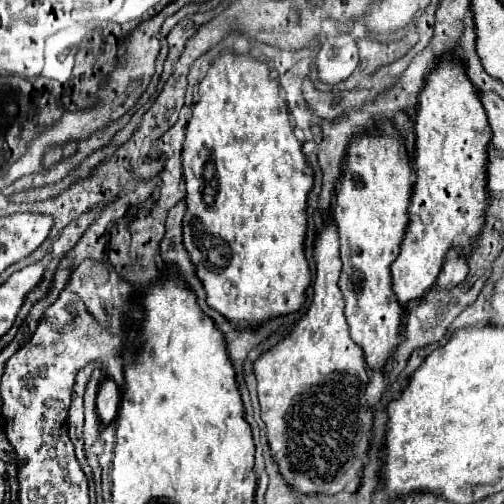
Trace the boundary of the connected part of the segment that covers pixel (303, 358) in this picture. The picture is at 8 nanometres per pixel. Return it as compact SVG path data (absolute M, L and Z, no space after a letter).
M330 222L322 228L314 244L316 258L316 280L314 298L310 310L294 326L292 334L278 342L270 352L260 356L254 364L258 382L258 398L262 406L262 420L266 424L268 444L284 480L300 494L324 494L332 496L344 490L354 480L366 462L370 434L372 434L372 412L364 398L368 374L362 360L362 350L352 342L344 316L344 298L338 288L340 278L340 244L336 226Z

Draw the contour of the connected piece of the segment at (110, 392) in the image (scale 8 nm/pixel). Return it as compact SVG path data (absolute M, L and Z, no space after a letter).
M106 378L100 384L98 390L98 398L96 398L96 408L98 408L98 416L104 424L110 424L116 418L118 412L118 404L120 404L120 390L116 386L114 380Z

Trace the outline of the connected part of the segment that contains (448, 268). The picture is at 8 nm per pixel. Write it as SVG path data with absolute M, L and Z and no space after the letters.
M450 250L448 260L436 280L436 286L438 288L454 288L466 278L466 274L468 274L468 262L462 260L460 254L454 254L454 250Z

